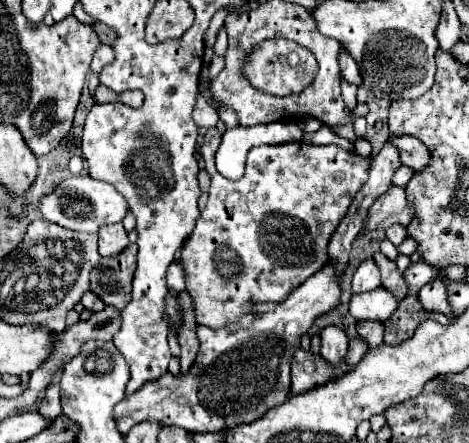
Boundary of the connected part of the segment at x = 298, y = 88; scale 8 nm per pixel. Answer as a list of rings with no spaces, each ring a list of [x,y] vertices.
[[[264,40],[250,54],[244,56],[242,60],[242,76],[256,86],[256,90],[264,94],[274,94],[274,96],[286,96],[286,94],[298,94],[302,92],[316,76],[318,64],[316,58],[302,46],[290,40]]]

